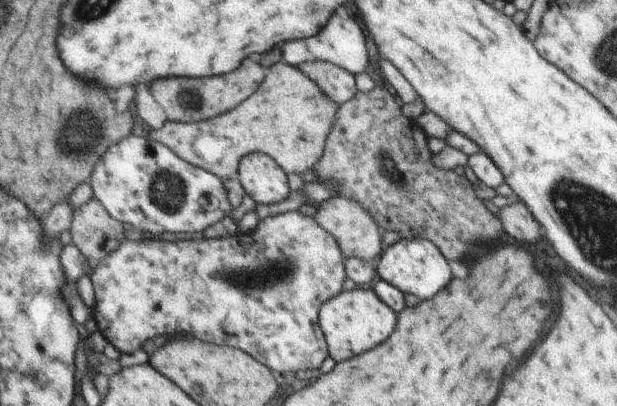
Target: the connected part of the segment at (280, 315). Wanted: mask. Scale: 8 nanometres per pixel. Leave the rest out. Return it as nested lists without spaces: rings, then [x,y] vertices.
[[[291,211],[259,221],[252,234],[238,233],[228,238],[204,238],[202,240],[180,240],[167,242],[152,239],[143,243],[133,242],[124,238],[119,247],[105,260],[99,261],[89,275],[95,291],[95,317],[99,330],[105,339],[112,343],[120,353],[134,353],[145,341],[156,335],[192,336],[200,341],[218,343],[219,346],[232,346],[245,351],[256,361],[263,363],[268,369],[290,376],[297,371],[316,371],[329,357],[327,341],[319,324],[321,305],[330,298],[336,297],[342,289],[342,283],[347,277],[345,272],[345,257],[338,247],[337,241],[321,226],[314,217],[304,217],[297,211]]]

